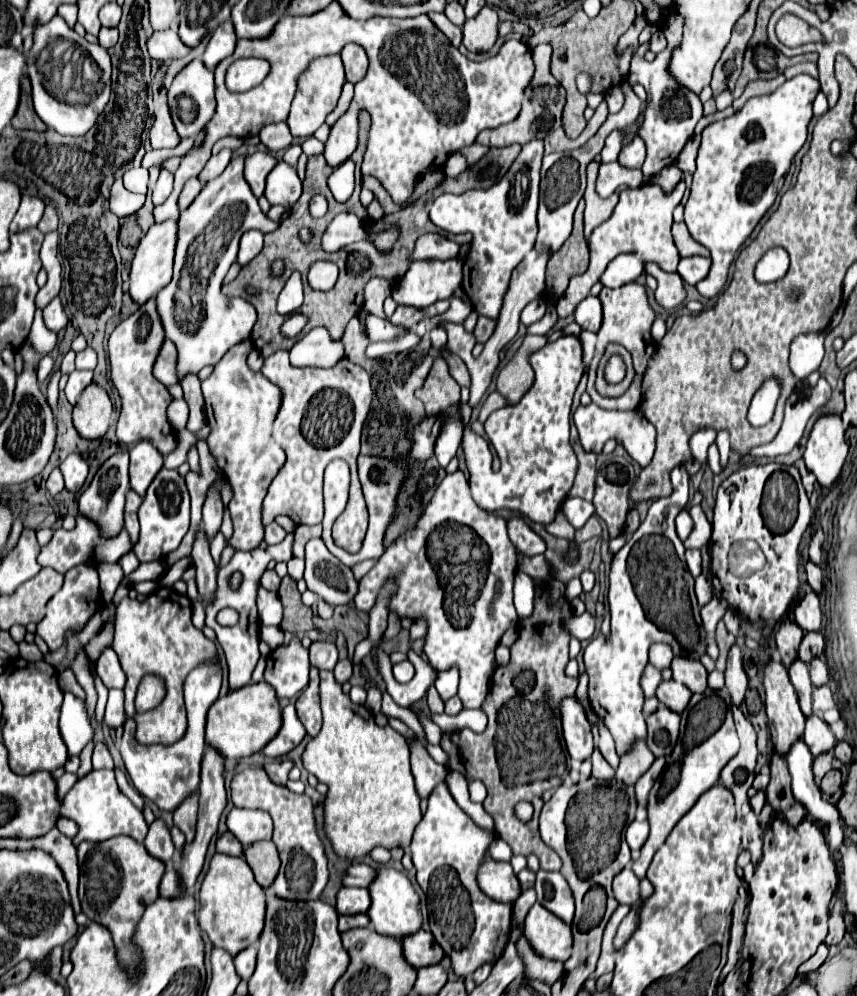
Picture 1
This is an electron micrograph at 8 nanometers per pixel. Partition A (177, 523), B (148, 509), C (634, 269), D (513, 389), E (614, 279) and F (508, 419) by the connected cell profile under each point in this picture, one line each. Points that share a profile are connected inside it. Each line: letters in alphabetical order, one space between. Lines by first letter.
A B
C E
D
F

